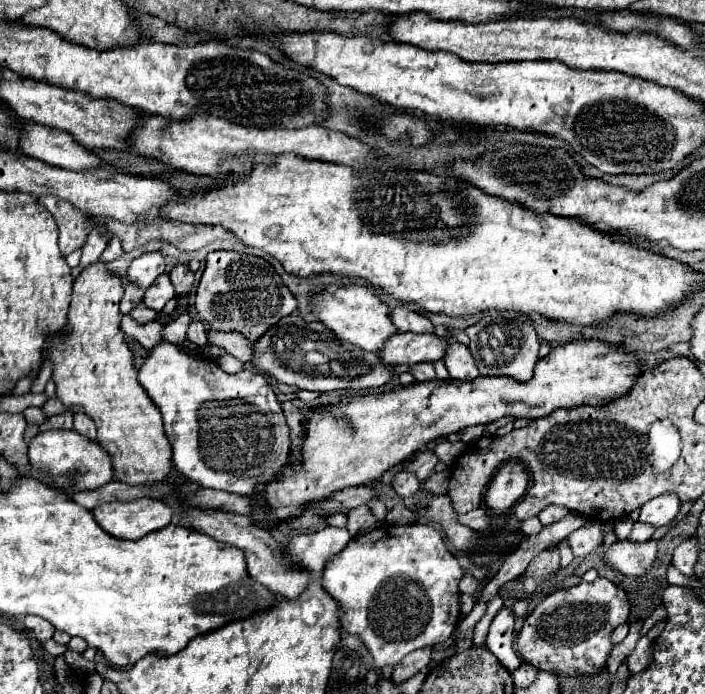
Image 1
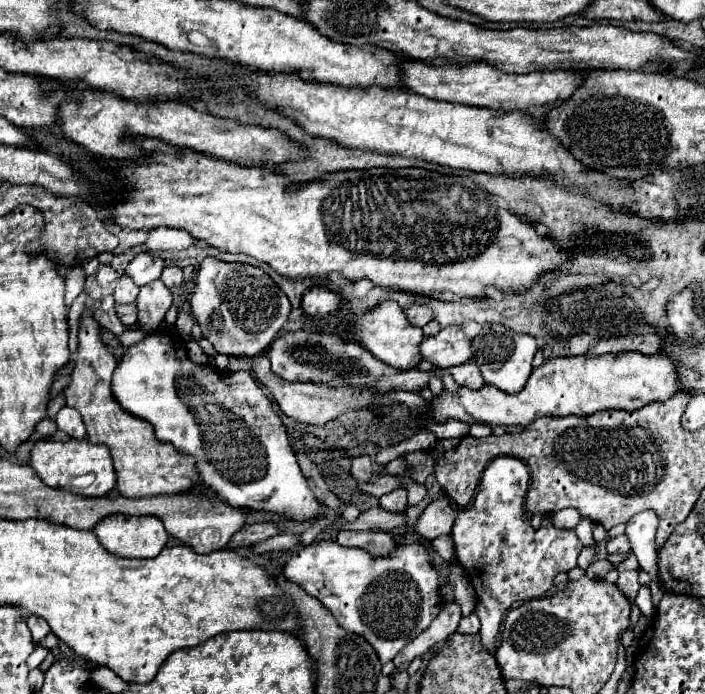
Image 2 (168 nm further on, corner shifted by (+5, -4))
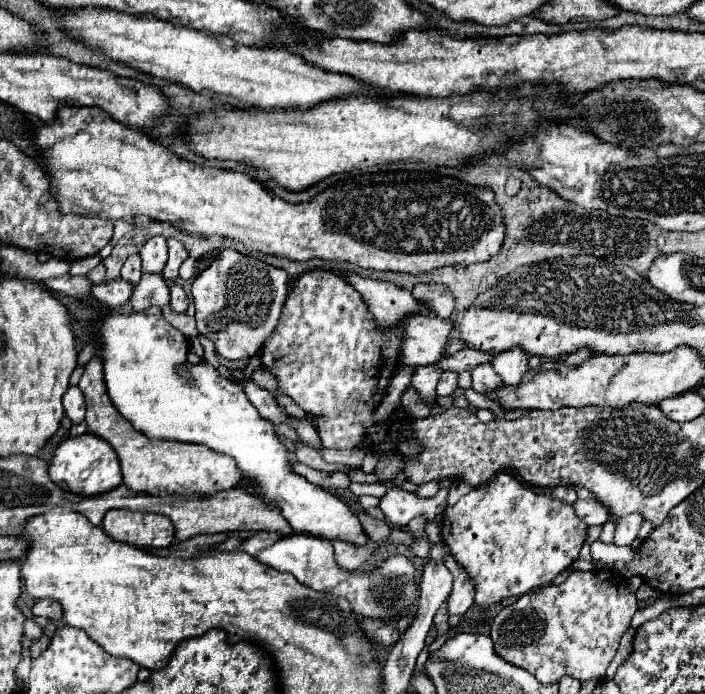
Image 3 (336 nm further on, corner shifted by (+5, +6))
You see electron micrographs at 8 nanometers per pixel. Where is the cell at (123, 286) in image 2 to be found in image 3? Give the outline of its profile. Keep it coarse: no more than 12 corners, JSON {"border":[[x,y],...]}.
{"border":[[131,255],[121,279],[137,285],[141,279],[141,257]]}

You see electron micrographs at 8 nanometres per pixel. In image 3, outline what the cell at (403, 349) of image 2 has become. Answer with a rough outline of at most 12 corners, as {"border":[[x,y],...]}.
{"border":[[411,315],[399,361],[433,365],[445,355],[451,321]]}

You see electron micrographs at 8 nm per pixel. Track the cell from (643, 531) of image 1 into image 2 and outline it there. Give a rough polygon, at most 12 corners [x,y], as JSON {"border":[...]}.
{"border":[[625,535],[607,541],[607,553],[629,553]]}

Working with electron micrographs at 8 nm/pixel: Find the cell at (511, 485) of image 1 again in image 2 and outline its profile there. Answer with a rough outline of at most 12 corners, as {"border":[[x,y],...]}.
{"border":[[493,459],[457,509],[455,555],[471,575],[483,645],[503,613],[577,567],[573,529],[537,531],[529,471]]}

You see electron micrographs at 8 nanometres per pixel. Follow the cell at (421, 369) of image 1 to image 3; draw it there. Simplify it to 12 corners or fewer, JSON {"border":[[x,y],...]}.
{"border":[[441,373],[437,395],[451,395],[457,387],[455,373]]}

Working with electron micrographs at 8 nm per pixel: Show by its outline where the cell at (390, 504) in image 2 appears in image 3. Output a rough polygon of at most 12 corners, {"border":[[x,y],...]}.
{"border":[[449,485],[421,499],[401,487],[381,497],[379,507],[395,527],[417,515],[432,520],[445,507]]}

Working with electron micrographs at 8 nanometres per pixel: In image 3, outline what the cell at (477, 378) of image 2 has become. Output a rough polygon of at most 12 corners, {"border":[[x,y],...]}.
{"border":[[491,365],[471,369],[473,389],[477,393],[503,385]]}

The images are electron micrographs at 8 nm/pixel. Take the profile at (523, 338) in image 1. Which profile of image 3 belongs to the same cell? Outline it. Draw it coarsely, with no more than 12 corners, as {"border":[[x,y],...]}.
{"border":[[523,349],[493,355],[491,367],[505,385],[517,385],[529,369]]}

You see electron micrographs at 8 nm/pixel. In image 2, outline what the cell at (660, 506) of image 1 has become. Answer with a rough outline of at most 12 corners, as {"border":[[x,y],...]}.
{"border":[[653,511],[631,517],[625,535],[639,567],[653,577],[655,609],[663,597],[657,581],[657,521]]}

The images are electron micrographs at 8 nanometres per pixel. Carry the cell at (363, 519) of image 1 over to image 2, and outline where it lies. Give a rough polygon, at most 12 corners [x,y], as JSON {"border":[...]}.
{"border":[[341,531],[335,541],[385,557],[399,543],[385,531]]}

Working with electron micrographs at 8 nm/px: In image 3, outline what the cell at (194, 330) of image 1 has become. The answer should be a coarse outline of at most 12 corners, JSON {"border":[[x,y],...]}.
{"border":[[171,287],[171,307],[185,313],[189,297],[183,287]]}

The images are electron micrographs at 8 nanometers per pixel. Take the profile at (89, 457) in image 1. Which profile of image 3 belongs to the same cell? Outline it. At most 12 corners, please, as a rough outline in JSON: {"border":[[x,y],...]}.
{"border":[[83,433],[61,441],[49,477],[77,495],[121,485],[111,445]]}

